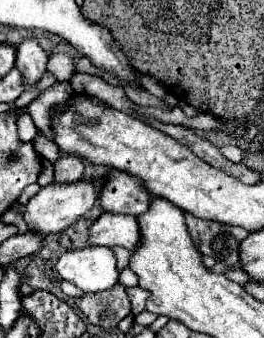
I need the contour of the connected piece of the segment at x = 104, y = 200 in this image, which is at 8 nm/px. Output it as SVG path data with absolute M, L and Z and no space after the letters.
M108 170L102 178L98 202L104 212L112 214L132 214L138 216L148 210L150 194L138 178L132 178L118 170Z

